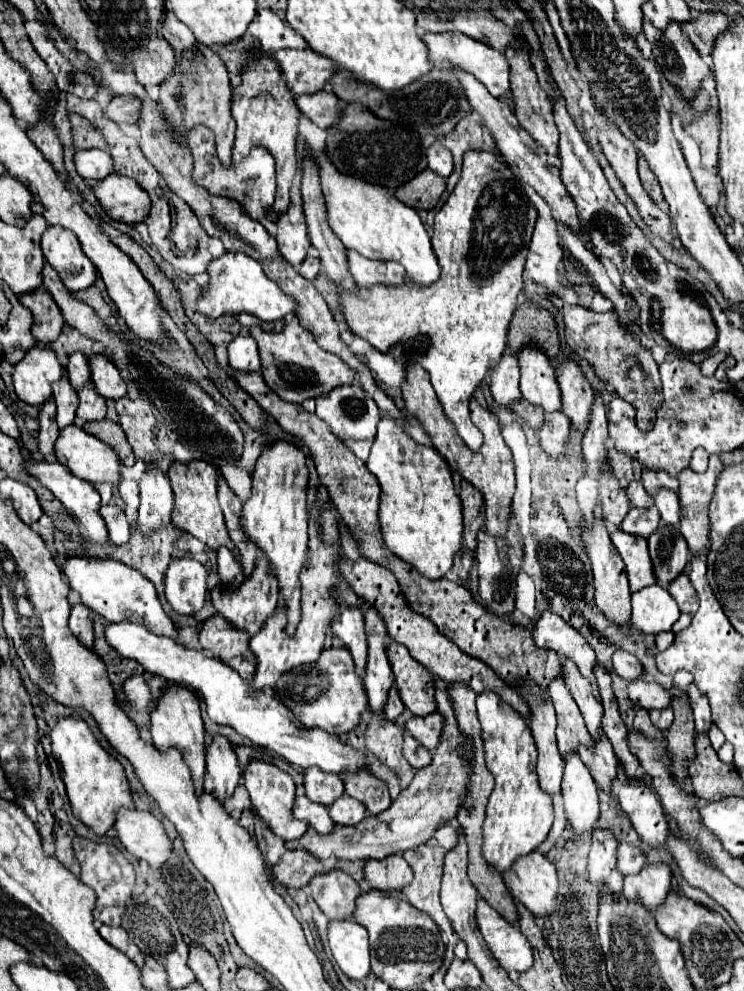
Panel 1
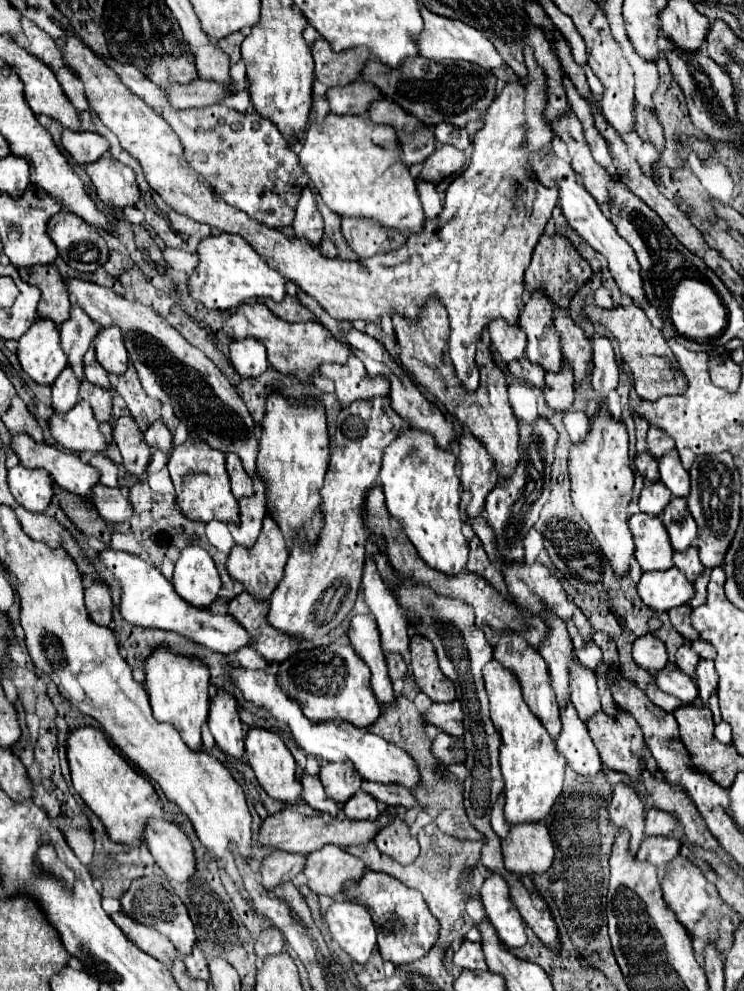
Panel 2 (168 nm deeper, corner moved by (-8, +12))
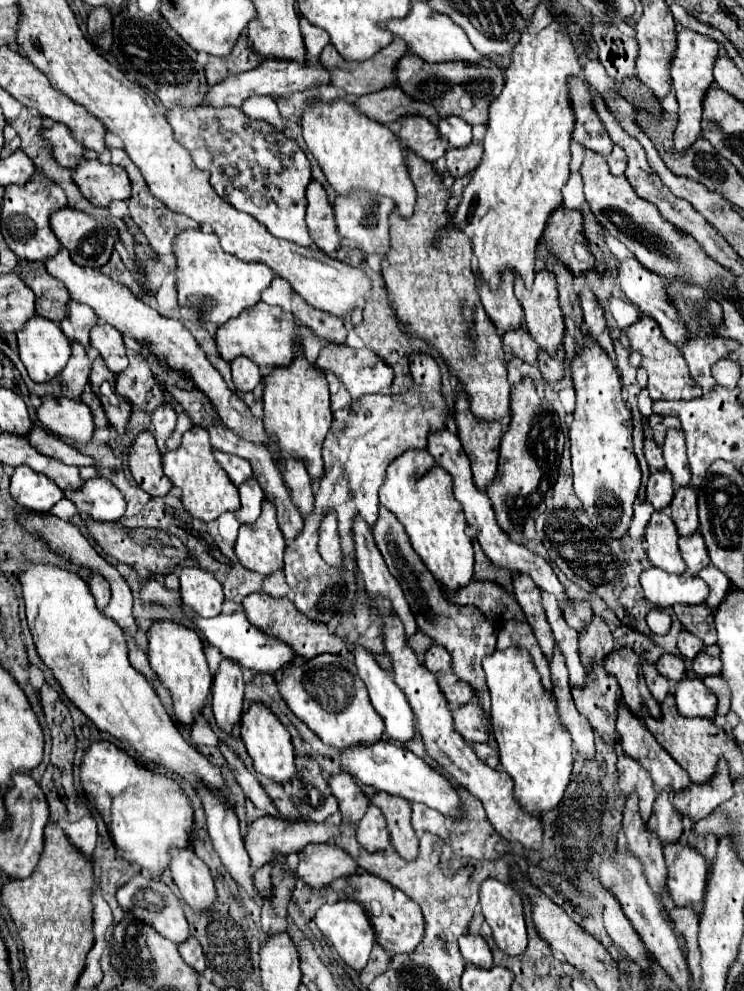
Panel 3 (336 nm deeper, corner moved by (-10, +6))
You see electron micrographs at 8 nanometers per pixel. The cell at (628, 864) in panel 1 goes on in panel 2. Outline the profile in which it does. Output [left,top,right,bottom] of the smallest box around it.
[644,807,678,837]

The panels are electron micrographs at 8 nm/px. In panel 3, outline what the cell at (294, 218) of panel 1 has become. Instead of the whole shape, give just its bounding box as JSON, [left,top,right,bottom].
[306,179,342,255]

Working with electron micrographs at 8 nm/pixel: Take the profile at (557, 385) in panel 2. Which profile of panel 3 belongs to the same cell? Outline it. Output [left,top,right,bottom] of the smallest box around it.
[538,345,564,383]

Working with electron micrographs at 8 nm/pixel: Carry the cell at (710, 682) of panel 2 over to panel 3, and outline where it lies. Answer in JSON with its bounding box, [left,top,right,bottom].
[692,651,722,677]

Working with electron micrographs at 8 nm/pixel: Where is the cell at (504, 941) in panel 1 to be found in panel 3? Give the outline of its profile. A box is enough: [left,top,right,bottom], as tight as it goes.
[480,879,526,955]

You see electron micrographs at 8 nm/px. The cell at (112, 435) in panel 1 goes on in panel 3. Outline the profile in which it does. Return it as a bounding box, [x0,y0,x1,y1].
[128,431,172,497]

